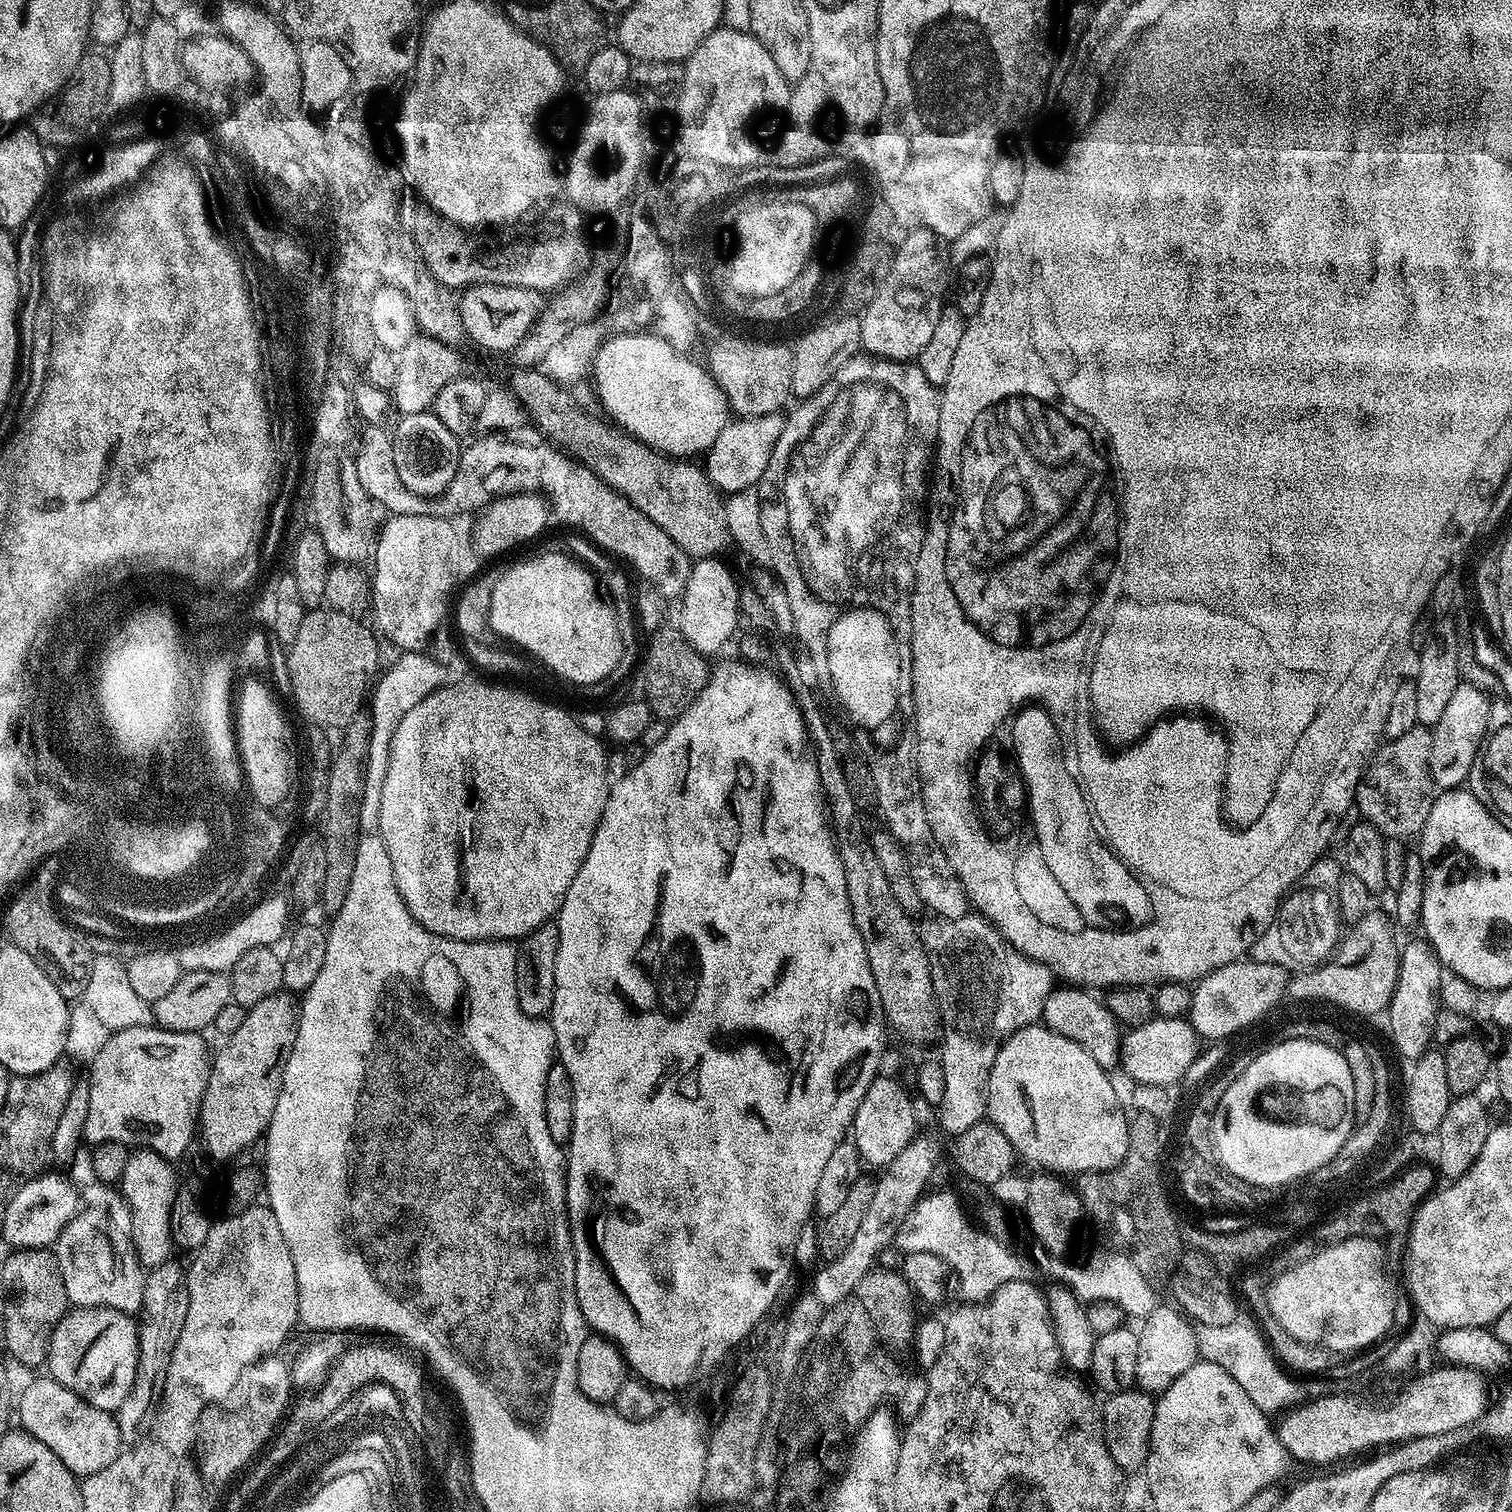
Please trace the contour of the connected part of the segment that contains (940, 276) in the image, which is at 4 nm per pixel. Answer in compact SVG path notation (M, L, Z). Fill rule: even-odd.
M917 232L904 244L896 260L896 268L888 278L888 283L880 292L876 304L872 304L868 320L864 323L864 339L868 343L867 355L878 356L881 360L902 360L912 362L919 357L922 346L930 342L934 334L934 326L938 322L938 314L944 308L944 260L940 257L941 241L929 236L928 232Z

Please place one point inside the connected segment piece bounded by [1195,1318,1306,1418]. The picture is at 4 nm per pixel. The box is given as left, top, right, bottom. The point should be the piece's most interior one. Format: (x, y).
(1242, 1350)

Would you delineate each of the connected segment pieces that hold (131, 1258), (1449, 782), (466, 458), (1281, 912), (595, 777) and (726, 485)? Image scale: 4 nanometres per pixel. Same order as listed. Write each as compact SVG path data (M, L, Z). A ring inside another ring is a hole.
M91 1182L82 1188L82 1203L72 1220L61 1230L54 1243L56 1261L66 1282L69 1305L77 1308L113 1308L129 1314L139 1313L144 1301L145 1269L141 1268L132 1241L132 1211L113 1185Z
M1461 682L1450 697L1442 718L1432 728L1430 746L1430 774L1437 789L1447 790L1461 787L1467 781L1474 766L1474 758L1480 752L1480 746L1488 734L1488 717L1492 714L1493 701L1488 700L1489 693L1473 684Z
M530 424L514 430L485 433L460 453L458 470L450 486L439 497L419 496L412 515L454 520L466 512L475 513L494 499L511 495L539 495L548 503L549 515L560 524L582 530L600 547L622 558L644 580L649 580L661 597L684 594L693 561L620 492L602 482L591 468L557 448L538 428Z
M1321 858L1306 870L1300 879L1280 903L1276 912L1276 921L1254 942L1251 959L1267 964L1277 964L1296 974L1301 970L1320 967L1335 953L1342 939L1342 921L1338 910L1338 882L1342 875L1339 859Z
M464 680L454 684L444 685L436 692L432 692L423 699L422 702L408 710L403 716L402 722L395 728L394 738L391 739L391 746L388 753L388 766L386 778L383 780L382 794L380 795L380 806L377 819L378 835L386 846L386 854L390 854L390 866L392 867L392 877L398 886L398 894L408 896L408 909L416 921L426 930L430 930L439 936L485 936L488 940L507 940L509 942L519 942L524 937L529 936L535 928L549 923L559 913L562 902L566 898L566 890L570 890L570 882L574 882L574 874L582 870L582 862L590 850L590 842L596 833L596 827L600 824L600 819L604 813L604 807L608 801L608 760L604 757L604 748L601 737L588 734L582 726L578 726L575 715L568 713L566 709L559 708L556 704L547 704L544 700L539 700L536 696L531 696L528 692L519 692L516 688L507 688L504 684L487 684L484 680Z
M780 412L762 414L760 417L736 418L729 422L722 430L722 434L718 434L718 438L714 438L711 448L706 453L706 459L708 459L706 471L713 486L724 494L755 489L766 470L766 462L770 462L770 454L774 454L774 446L782 434L785 423L785 417Z

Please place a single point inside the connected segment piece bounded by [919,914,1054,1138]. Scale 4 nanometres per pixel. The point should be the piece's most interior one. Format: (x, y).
(985, 990)

